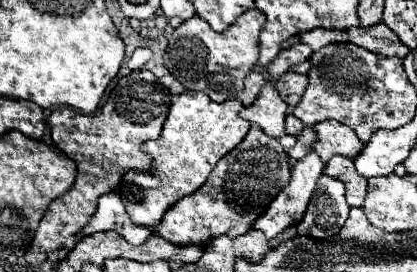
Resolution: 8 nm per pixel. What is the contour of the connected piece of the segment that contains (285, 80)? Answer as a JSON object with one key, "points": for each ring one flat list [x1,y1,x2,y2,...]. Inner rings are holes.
{"points":[[286,73,286,75,282,75,276,81,276,89,278,89,280,97,290,107,294,107,294,105,300,103,300,97,302,97,306,85,308,85,308,77,306,75,298,75,298,73]]}

